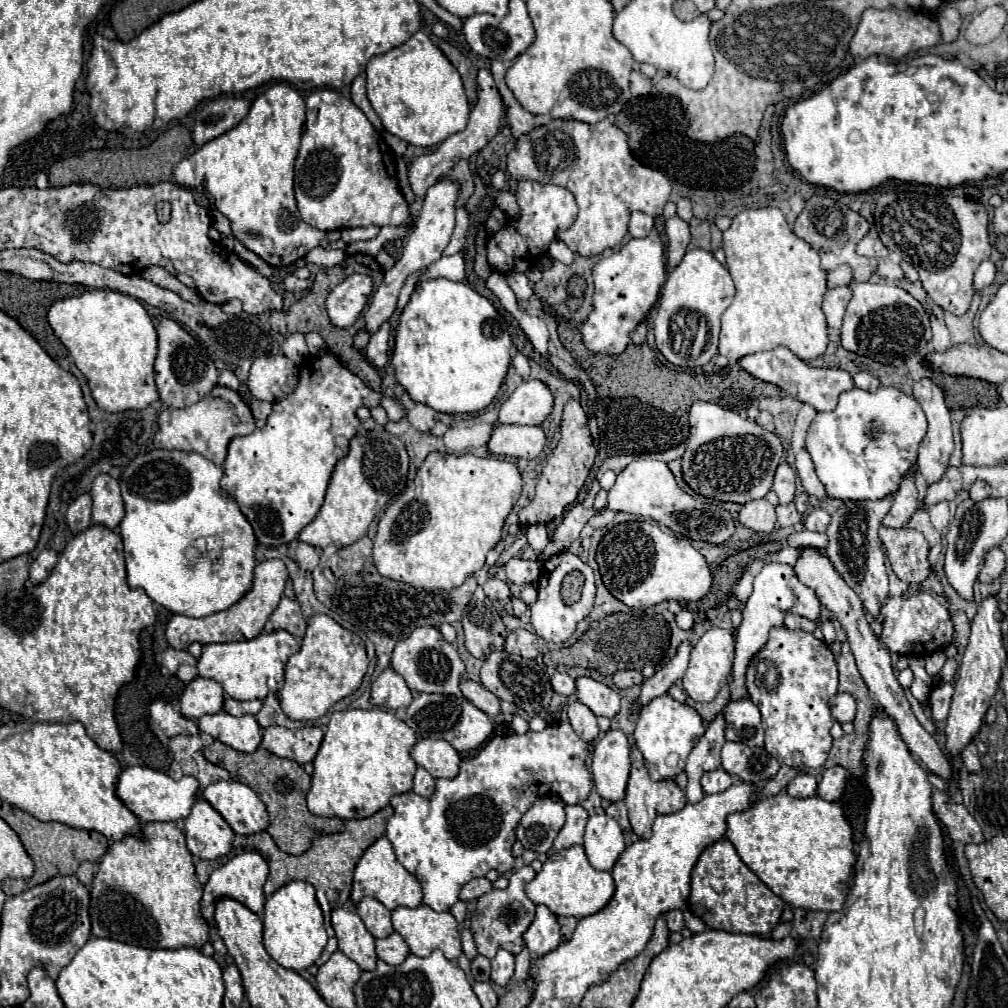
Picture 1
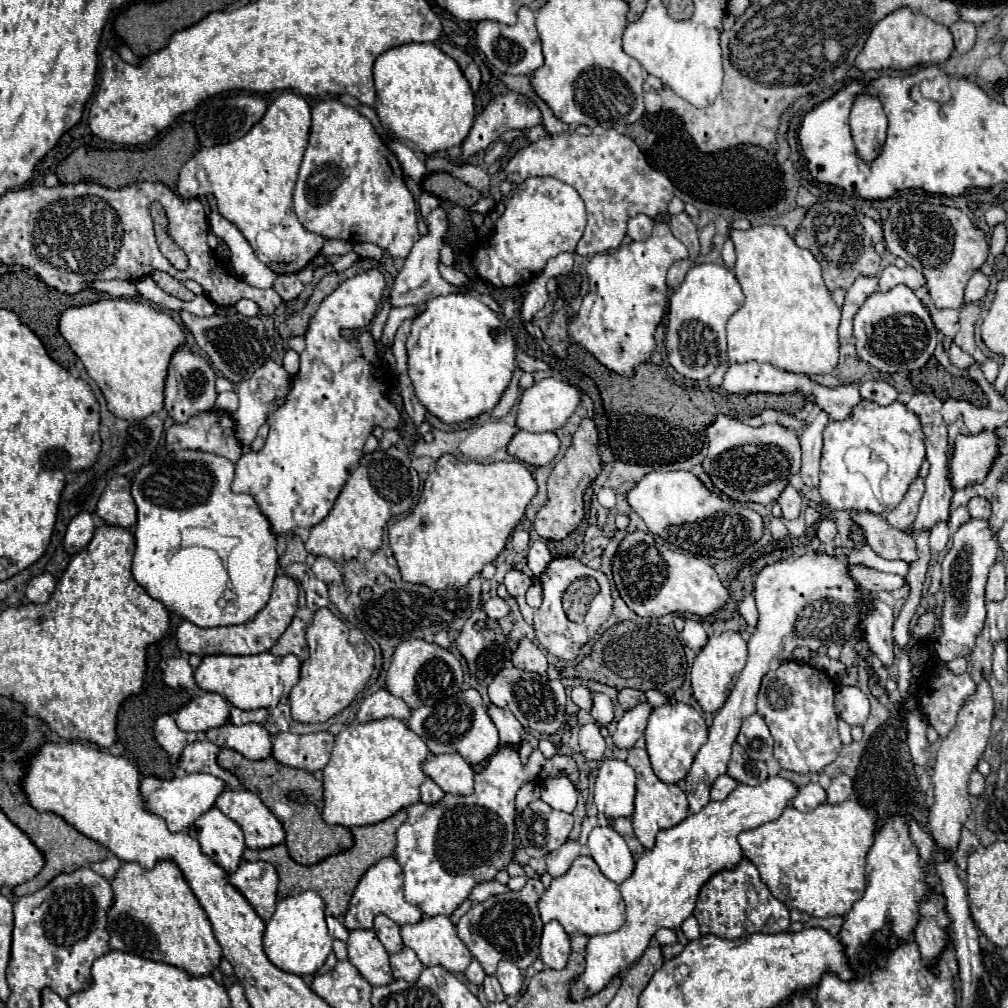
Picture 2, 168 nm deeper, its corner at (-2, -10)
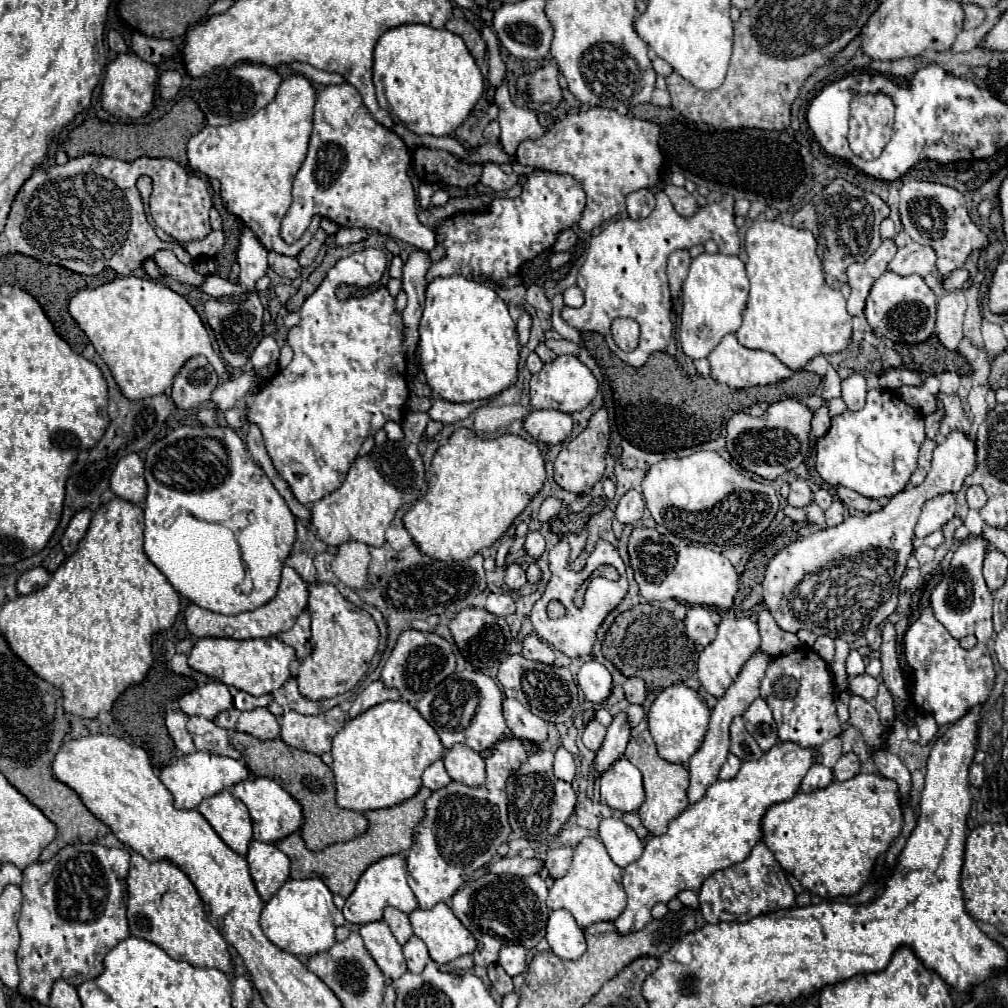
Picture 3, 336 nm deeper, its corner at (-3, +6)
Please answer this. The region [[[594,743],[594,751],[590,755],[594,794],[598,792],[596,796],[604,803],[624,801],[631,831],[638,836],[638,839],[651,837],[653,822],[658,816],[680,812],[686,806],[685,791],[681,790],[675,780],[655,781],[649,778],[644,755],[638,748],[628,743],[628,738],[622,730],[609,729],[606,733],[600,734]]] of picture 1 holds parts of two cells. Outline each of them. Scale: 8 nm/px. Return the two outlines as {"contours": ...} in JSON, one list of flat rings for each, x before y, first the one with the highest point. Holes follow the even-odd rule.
{"contours":[[[609,729,606,733,600,734,594,743,594,751,590,755,592,757,590,771,593,777,594,794,598,792,596,796,600,797,604,803,623,800,631,770,630,751,632,746,628,743,628,738,622,730]],[[635,746,631,747,630,758,631,770,623,801,629,816,631,831,638,836,638,839,647,839,651,837,654,819,663,814,680,812,686,806,687,798,685,791,681,790,675,780,664,779,655,781,649,778,644,755]]]}

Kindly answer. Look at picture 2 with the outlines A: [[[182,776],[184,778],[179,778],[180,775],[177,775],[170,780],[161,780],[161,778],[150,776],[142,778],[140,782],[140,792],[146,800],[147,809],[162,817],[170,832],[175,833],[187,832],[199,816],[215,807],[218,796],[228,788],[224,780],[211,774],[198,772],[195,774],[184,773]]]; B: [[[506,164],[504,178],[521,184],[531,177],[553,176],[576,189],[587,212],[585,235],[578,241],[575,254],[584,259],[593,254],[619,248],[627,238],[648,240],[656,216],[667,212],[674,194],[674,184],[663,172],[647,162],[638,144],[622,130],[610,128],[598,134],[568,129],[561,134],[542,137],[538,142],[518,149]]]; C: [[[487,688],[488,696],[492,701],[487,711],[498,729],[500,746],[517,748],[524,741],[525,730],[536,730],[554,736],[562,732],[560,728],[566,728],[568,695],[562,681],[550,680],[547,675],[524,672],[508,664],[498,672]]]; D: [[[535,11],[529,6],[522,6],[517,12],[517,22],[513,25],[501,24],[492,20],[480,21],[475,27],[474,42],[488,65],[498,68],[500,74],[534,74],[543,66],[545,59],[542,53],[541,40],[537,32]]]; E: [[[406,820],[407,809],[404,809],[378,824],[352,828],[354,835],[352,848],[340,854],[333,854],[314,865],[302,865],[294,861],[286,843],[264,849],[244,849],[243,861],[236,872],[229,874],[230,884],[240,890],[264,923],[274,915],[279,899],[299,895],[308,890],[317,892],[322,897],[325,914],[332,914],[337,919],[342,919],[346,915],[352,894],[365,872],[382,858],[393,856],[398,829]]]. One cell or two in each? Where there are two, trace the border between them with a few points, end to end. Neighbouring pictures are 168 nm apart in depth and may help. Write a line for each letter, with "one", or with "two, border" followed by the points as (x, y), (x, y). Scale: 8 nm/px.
A: one
B: two, border (653, 219), (645, 213), (634, 215), (626, 223), (627, 237)
C: two, border (491, 705), (507, 709), (525, 729)
D: one
E: two, border (243, 861), (262, 859), (268, 861), (275, 868), (278, 876), (276, 893), (278, 899)

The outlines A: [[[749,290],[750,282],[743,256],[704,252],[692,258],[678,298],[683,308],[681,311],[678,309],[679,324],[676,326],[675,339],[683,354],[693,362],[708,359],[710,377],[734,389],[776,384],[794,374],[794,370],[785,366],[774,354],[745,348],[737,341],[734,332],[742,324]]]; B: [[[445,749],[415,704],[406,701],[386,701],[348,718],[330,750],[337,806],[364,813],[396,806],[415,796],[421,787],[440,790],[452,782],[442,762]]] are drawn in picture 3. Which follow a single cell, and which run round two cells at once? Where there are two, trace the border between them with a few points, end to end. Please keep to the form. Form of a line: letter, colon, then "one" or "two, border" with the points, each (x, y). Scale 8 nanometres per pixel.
A: two, border (733, 333), (728, 333), (710, 352), (708, 358)
B: two, border (441, 759), (436, 759), (421, 774), (422, 786)

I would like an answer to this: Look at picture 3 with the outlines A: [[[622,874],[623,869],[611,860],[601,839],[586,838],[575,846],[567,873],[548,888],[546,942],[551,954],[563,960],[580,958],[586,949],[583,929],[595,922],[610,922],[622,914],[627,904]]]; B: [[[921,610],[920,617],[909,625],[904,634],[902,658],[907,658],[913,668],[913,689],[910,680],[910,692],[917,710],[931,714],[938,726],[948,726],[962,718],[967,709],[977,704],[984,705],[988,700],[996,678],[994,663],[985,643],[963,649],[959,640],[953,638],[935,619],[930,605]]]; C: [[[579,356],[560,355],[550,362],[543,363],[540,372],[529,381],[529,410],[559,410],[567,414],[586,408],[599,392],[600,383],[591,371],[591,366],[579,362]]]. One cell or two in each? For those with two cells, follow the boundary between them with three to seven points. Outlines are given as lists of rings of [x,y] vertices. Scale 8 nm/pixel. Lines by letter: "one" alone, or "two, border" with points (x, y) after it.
A: two, border (549, 912), (557, 908), (566, 909), (582, 929)
B: one
C: one

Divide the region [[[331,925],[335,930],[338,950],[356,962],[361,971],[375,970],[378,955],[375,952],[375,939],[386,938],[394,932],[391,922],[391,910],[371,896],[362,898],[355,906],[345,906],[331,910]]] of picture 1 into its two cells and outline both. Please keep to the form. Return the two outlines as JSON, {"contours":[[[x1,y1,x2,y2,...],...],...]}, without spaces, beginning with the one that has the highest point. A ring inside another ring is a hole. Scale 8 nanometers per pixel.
{"contours":[[[371,896,362,898,353,908,364,922,366,930,374,936,374,939,386,938,394,932,391,922,391,910,388,910,376,898]],[[348,905,331,911,329,921,335,930,338,950,356,962,361,971,375,970,379,959,375,952,375,939,355,909]]]}

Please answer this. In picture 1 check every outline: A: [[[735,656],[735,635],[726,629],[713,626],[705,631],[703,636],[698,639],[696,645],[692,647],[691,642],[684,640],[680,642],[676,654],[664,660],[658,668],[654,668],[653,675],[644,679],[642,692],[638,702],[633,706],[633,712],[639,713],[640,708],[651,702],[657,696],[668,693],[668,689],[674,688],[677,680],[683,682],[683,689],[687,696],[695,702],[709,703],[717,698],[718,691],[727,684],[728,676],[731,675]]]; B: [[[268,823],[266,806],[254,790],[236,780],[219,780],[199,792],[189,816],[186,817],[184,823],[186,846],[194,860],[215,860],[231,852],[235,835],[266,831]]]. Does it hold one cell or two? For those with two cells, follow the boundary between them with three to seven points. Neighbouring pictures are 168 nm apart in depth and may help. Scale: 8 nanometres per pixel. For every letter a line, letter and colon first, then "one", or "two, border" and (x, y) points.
A: two, border (692, 647), (687, 667), (681, 678)
B: two, border (199, 796), (202, 796), (211, 805), (235, 834)

